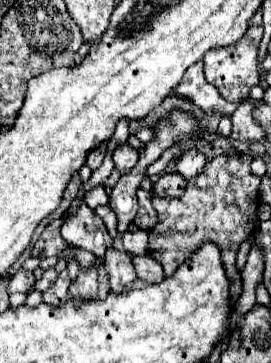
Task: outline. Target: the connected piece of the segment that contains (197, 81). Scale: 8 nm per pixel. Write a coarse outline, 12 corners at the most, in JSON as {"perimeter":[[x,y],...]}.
{"perimeter":[[204,62],[190,66],[176,94],[194,100],[206,112],[230,114],[218,90],[204,78]]}

